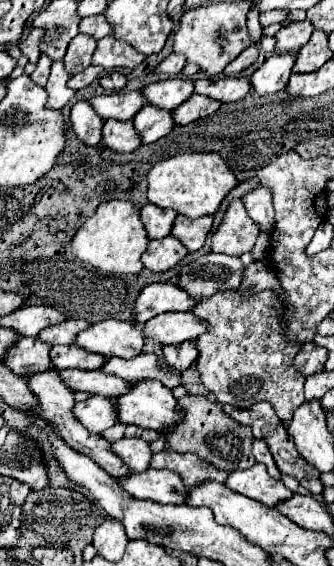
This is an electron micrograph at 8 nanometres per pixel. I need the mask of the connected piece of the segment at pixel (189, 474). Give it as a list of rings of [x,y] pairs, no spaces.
[[[169,450],[155,454],[151,460],[151,468],[167,468],[177,472],[183,478],[183,484],[187,484],[187,488],[205,480],[225,482],[227,478],[227,472],[217,470],[213,464],[197,458],[195,454],[177,454]]]

